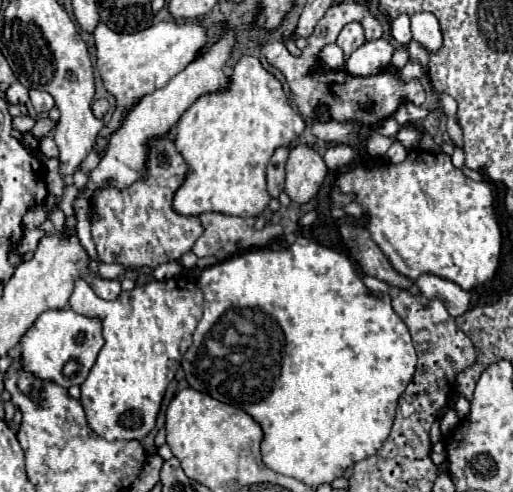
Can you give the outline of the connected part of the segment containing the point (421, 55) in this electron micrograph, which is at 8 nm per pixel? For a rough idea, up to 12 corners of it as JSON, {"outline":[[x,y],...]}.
{"outline":[[410,41],[408,61],[420,63],[428,71],[428,53],[416,41]]}

